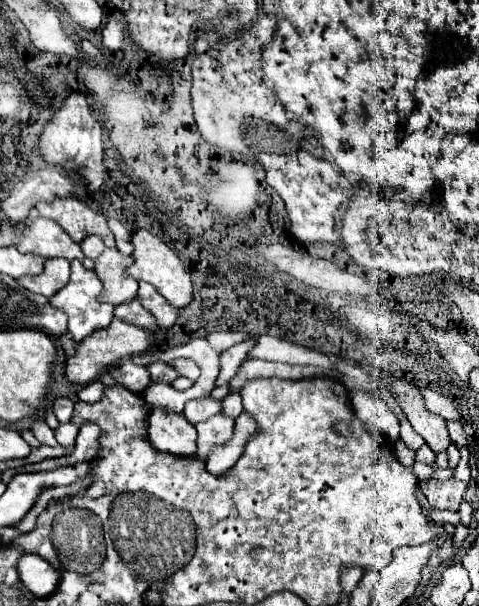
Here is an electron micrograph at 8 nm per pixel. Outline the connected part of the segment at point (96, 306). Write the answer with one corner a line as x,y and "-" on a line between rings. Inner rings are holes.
74,259
70,265
72,265
72,275
70,275
68,285
62,287
50,299
50,303
54,307
62,309
68,315
68,331
72,333
74,341
80,343
84,337
88,337
96,329
102,329
102,327
108,327
110,325
110,321
114,319
114,305
112,303
98,301
98,297
102,293
102,281
98,279
98,275
94,271
88,271
78,259

